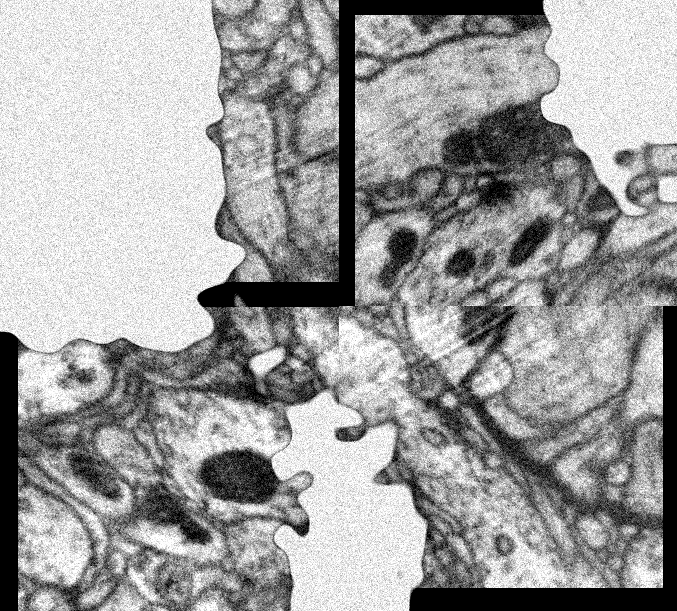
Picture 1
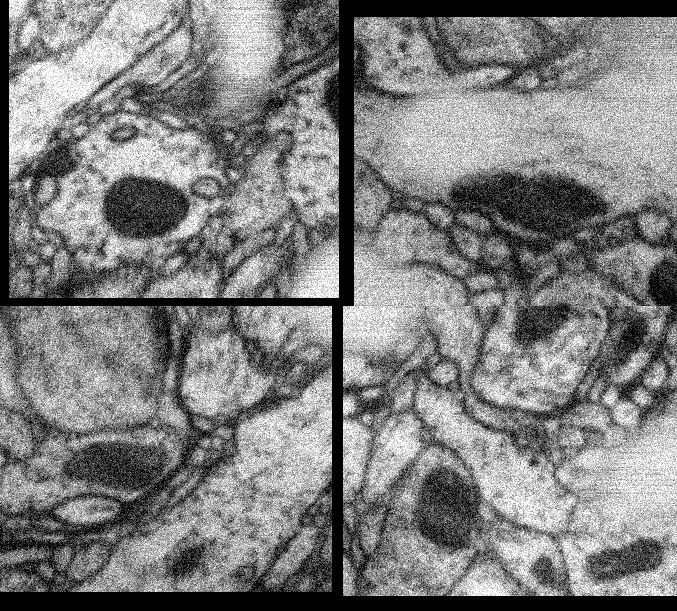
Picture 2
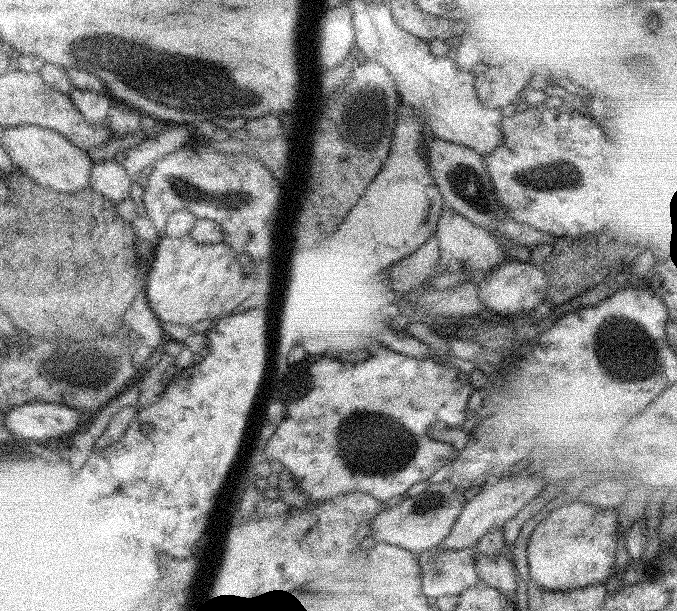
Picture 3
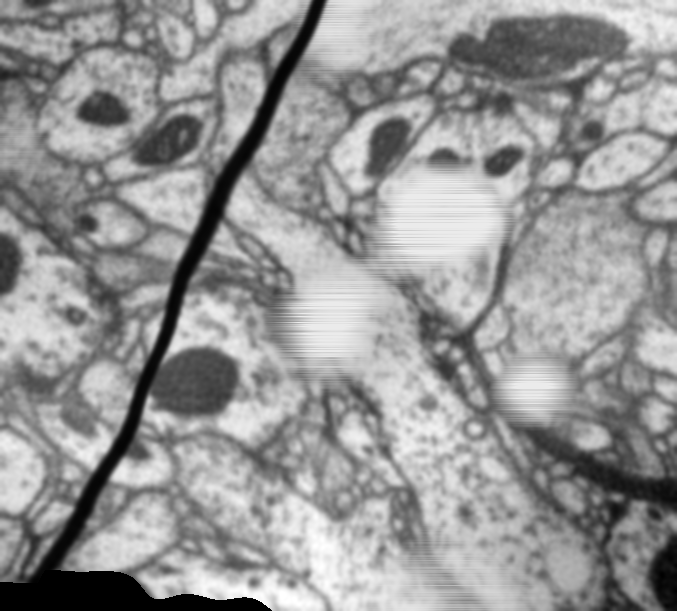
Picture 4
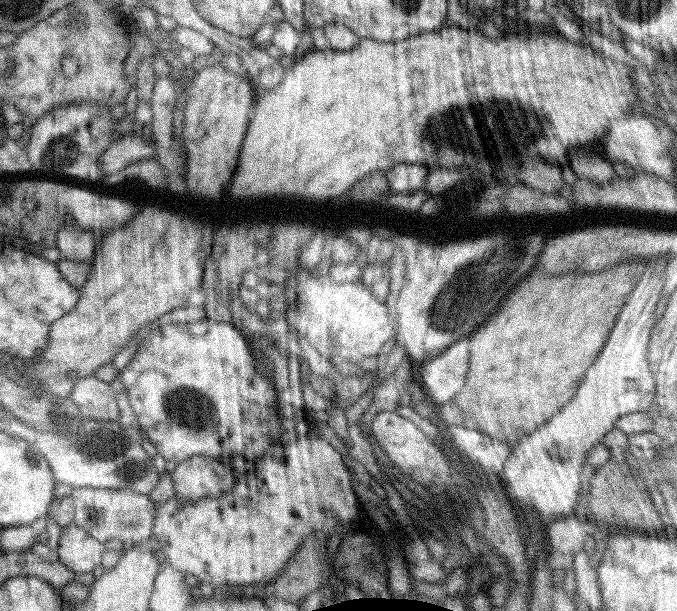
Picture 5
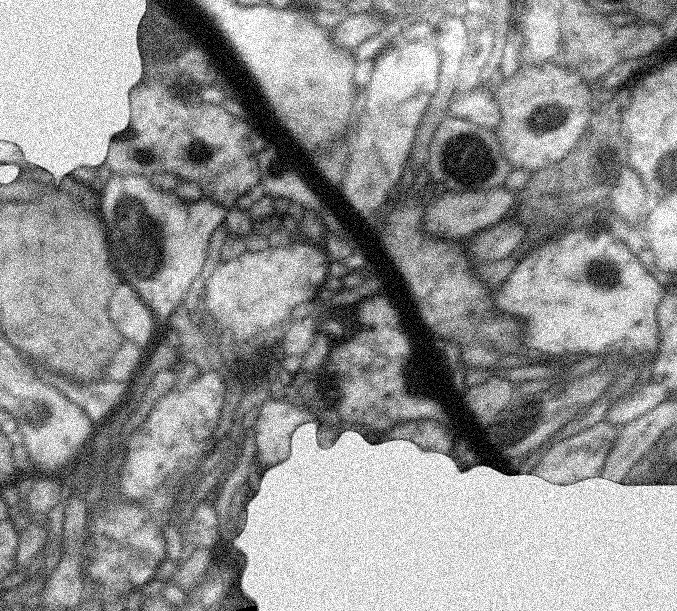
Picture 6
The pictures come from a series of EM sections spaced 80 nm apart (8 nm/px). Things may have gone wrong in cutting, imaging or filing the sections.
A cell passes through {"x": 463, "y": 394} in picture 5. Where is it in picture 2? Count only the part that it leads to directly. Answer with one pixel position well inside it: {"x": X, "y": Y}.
{"x": 90, "y": 359}

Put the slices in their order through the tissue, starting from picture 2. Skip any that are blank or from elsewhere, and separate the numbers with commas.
2, 3, 4, 1, 6, 5

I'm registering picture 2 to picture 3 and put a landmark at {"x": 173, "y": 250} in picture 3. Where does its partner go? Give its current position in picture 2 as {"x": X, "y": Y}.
{"x": 195, "y": 341}

